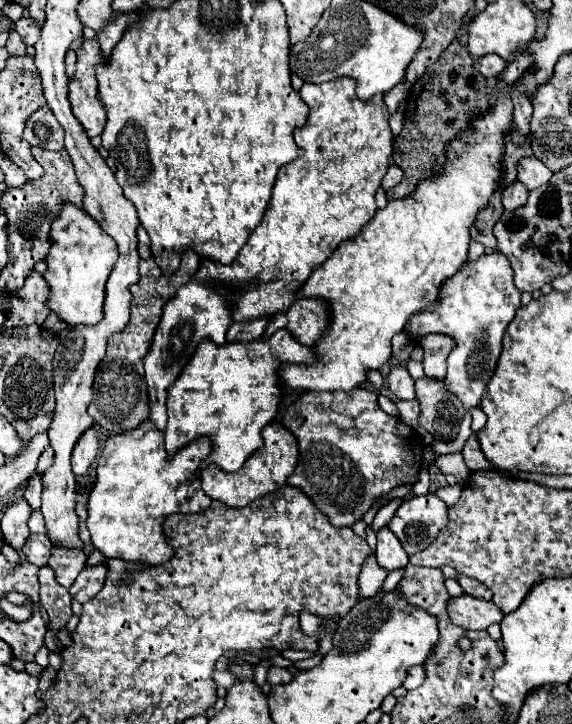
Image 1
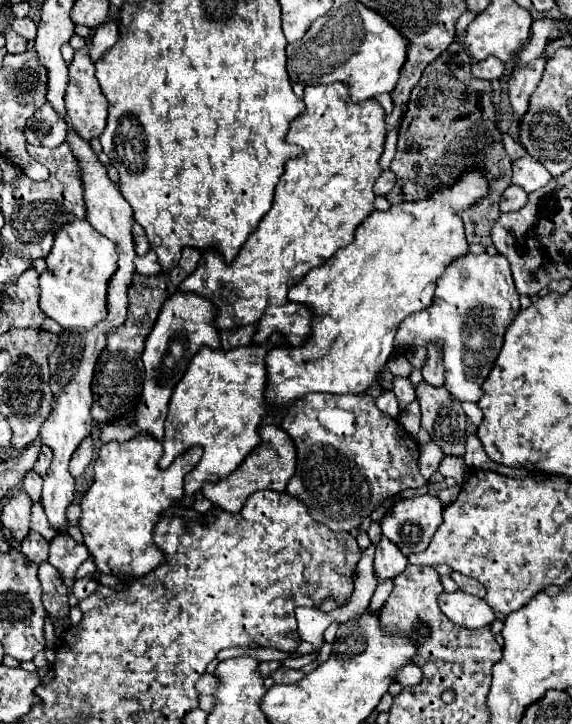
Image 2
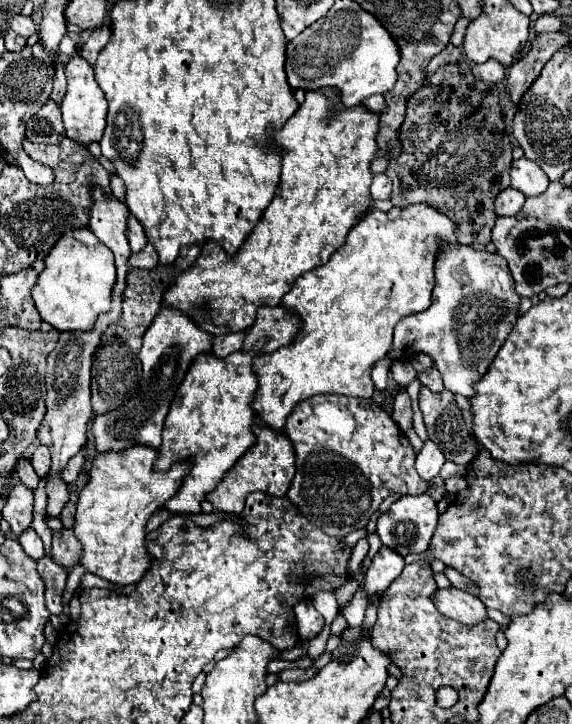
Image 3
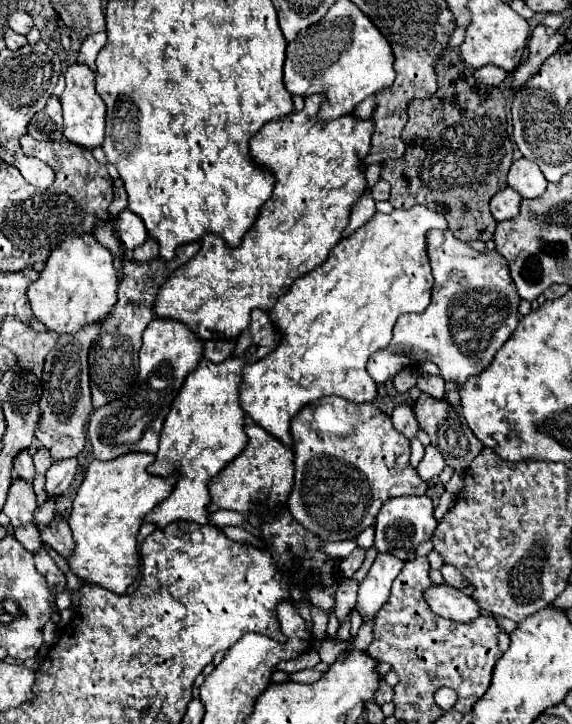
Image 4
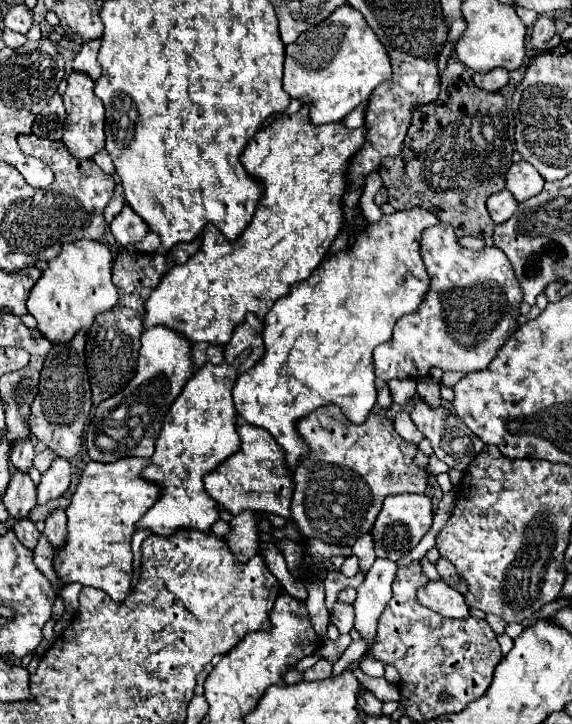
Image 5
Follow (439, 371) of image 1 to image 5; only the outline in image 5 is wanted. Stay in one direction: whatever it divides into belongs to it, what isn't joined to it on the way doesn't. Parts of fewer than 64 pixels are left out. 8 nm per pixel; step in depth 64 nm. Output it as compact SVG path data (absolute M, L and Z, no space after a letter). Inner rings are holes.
M428 376L428 378L422 378L418 382L418 396L430 406L430 408L438 408L442 404L442 398L440 398L440 386L438 386L438 380Z

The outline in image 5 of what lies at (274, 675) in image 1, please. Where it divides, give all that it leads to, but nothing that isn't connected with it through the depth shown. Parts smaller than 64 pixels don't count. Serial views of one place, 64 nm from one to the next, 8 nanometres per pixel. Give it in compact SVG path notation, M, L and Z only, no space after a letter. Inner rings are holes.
M320 658L310 670L304 672L304 680L306 682L312 682L312 680L326 680L332 676L332 662L326 660L326 658Z

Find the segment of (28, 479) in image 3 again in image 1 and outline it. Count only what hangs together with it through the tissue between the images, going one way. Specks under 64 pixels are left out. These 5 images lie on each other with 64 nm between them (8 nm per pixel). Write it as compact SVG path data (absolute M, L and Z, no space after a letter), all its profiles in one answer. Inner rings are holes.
M34 474L28 478L28 484L24 488L24 498L28 500L32 510L40 510L40 494L42 494L42 478Z

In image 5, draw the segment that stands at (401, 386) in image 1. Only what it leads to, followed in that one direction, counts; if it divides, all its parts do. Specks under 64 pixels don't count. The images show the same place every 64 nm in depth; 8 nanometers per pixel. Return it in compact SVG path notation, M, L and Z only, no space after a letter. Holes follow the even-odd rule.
M404 410L398 412L398 416L394 418L394 426L396 426L396 432L398 432L404 440L408 440L408 442L412 442L412 444L420 444L420 442L424 440L422 432L412 424L410 414L404 412Z

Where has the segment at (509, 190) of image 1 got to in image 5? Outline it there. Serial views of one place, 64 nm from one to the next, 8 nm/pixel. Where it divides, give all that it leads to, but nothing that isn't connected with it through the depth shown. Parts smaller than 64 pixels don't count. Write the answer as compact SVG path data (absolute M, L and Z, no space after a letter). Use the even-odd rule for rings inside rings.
M502 190L498 194L492 194L486 202L486 208L490 212L490 218L494 224L506 222L518 208L518 202L512 198L512 194L508 190Z

